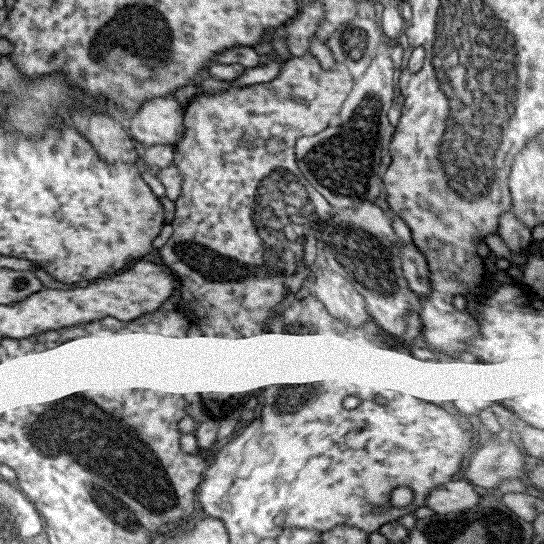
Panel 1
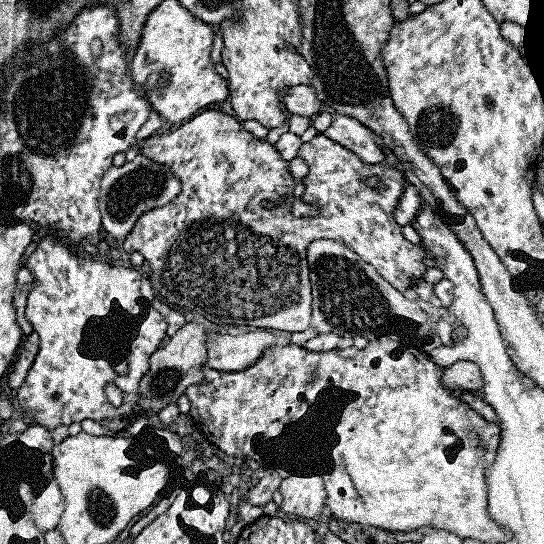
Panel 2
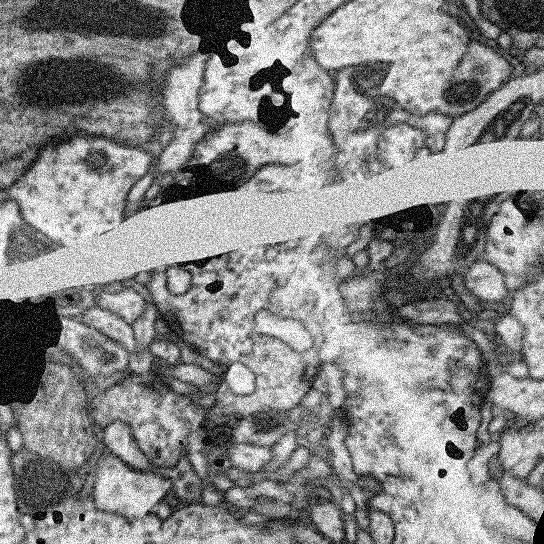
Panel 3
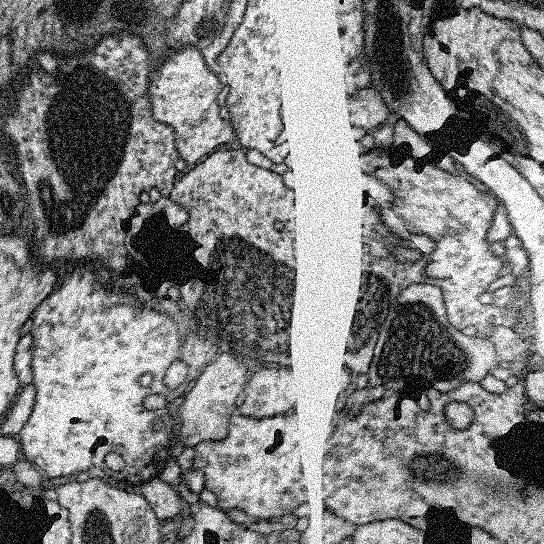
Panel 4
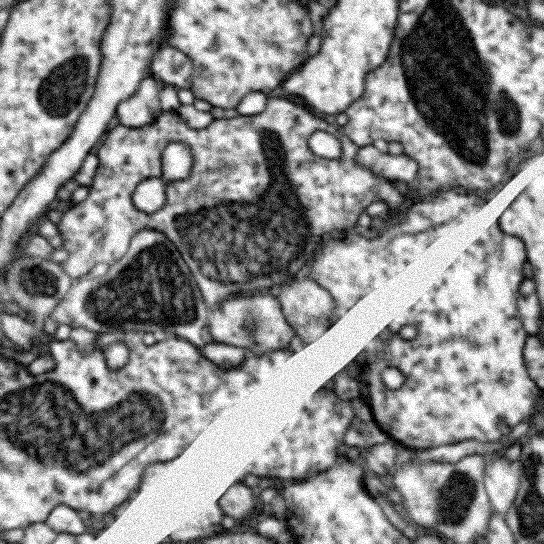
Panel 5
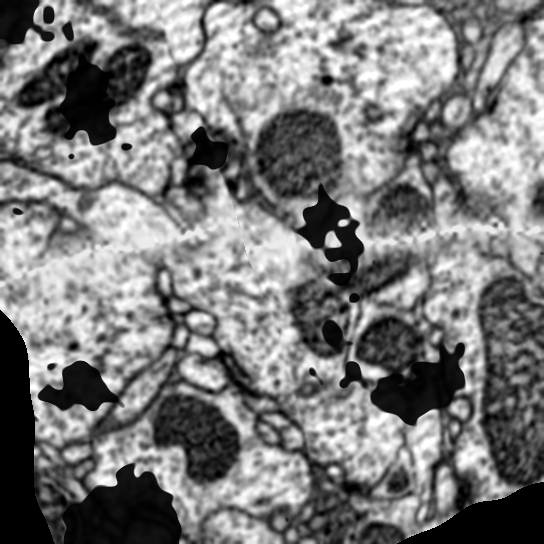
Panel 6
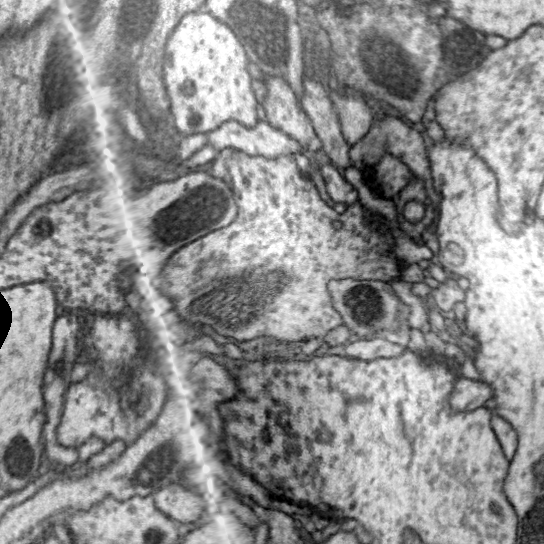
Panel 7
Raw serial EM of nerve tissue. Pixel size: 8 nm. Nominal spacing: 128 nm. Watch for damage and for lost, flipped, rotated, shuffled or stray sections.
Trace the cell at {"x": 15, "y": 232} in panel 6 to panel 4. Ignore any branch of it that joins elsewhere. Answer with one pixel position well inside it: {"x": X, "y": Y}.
{"x": 204, "y": 15}

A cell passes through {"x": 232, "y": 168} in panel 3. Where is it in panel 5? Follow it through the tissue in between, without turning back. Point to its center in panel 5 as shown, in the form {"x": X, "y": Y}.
{"x": 393, "y": 169}

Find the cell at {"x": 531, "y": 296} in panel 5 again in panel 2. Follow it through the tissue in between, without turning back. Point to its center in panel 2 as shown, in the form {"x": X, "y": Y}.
{"x": 25, "y": 279}

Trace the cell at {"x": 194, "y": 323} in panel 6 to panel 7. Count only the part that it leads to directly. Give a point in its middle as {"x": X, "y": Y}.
{"x": 339, "y": 189}

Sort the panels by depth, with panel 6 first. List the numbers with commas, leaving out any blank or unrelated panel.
6, 1, 5, 4, 2, 7, 3

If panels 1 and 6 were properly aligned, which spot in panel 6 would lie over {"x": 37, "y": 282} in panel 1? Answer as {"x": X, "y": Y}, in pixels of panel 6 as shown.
{"x": 46, "y": 242}

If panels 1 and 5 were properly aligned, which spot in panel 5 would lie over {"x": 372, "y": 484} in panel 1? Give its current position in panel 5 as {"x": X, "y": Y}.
{"x": 491, "y": 384}

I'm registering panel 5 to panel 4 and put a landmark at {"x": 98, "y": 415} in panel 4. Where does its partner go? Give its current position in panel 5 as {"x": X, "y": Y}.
{"x": 456, "y": 373}

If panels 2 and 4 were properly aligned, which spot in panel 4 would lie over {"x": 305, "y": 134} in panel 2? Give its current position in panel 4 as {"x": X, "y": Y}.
{"x": 364, "y": 145}

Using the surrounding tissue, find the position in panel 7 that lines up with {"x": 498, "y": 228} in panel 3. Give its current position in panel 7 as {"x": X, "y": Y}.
{"x": 117, "y": 516}

